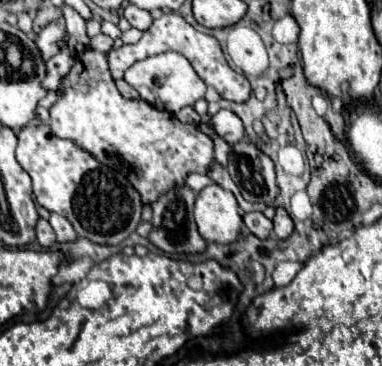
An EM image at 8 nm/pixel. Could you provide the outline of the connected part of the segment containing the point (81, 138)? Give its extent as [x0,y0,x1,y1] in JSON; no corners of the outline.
[49,50,213,204]

